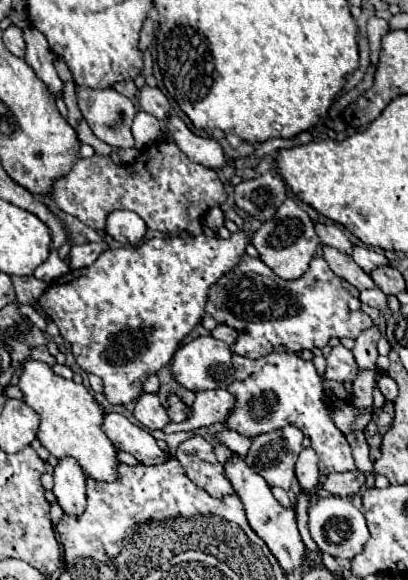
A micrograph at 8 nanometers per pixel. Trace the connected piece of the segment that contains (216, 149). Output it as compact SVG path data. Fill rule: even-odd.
M170 115L170 119L166 121L166 133L172 137L172 141L188 155L190 161L194 163L200 163L208 169L222 169L224 165L230 165L234 163L232 159L228 159L224 155L224 149L222 145L216 141L216 139L210 139L210 137L200 137L200 135L194 135L186 123L176 117L176 115Z

